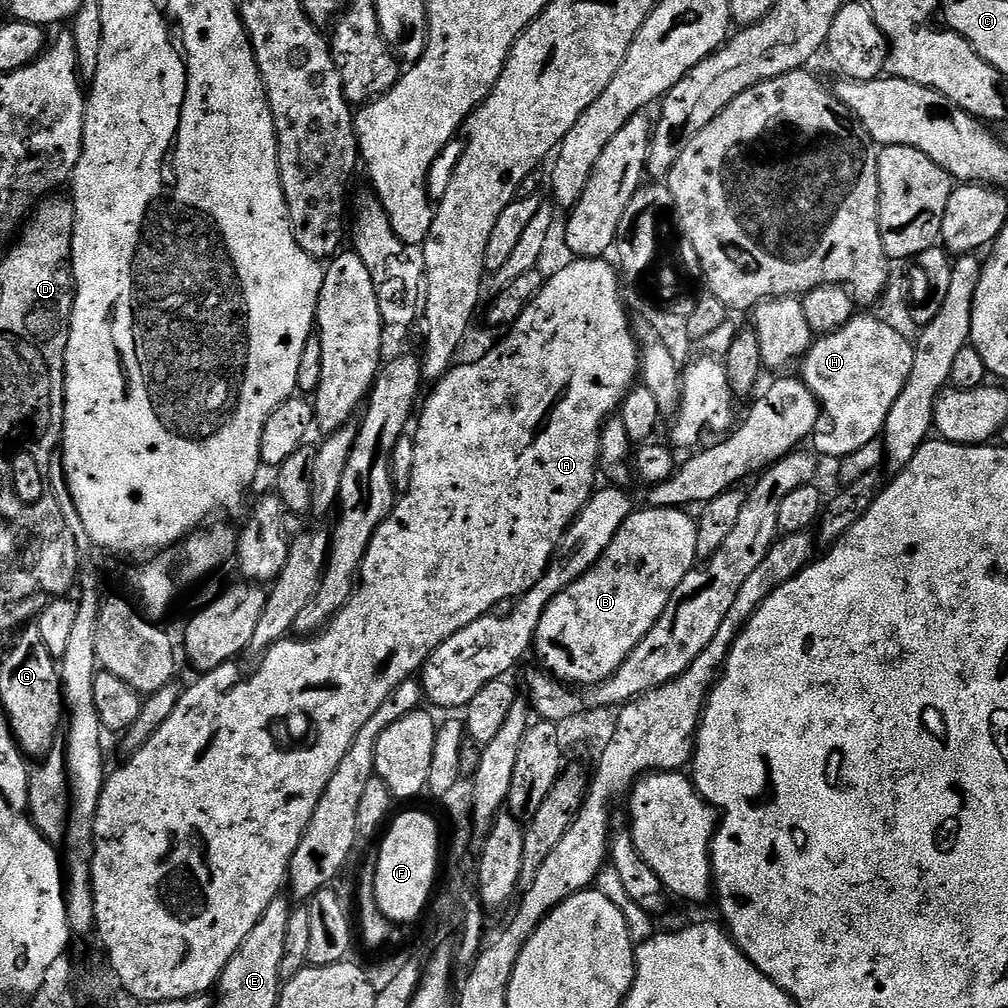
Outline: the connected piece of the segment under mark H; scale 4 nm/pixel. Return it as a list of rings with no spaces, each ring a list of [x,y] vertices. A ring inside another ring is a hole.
[[[863,314],[853,316],[850,323],[838,329],[837,332],[821,335],[801,361],[800,378],[815,394],[826,420],[832,423],[828,429],[817,431],[812,438],[813,451],[821,457],[848,457],[861,450],[867,443],[881,439],[890,410],[894,402],[898,402],[898,394],[902,394],[910,378],[916,353],[913,341],[898,334],[887,319],[881,319],[876,316],[863,316]]]

